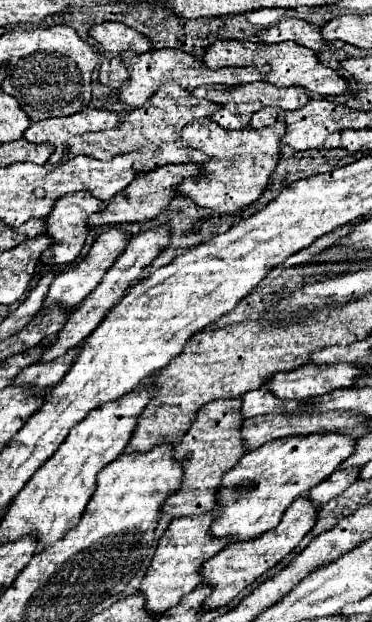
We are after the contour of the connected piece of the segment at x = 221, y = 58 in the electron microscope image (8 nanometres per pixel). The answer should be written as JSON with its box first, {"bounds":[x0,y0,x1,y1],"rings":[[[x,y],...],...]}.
{"bounds":[202,40,348,96],"rings":[[[218,40],[214,42],[202,56],[202,62],[212,68],[224,68],[224,66],[266,66],[270,64],[270,72],[264,74],[264,80],[278,86],[278,88],[288,88],[288,86],[302,86],[310,92],[318,92],[322,96],[338,96],[346,92],[348,82],[338,76],[338,72],[326,68],[324,64],[318,62],[316,54],[304,46],[298,46],[294,42],[280,42],[280,44],[262,44],[262,42],[242,42],[242,40]]]}

